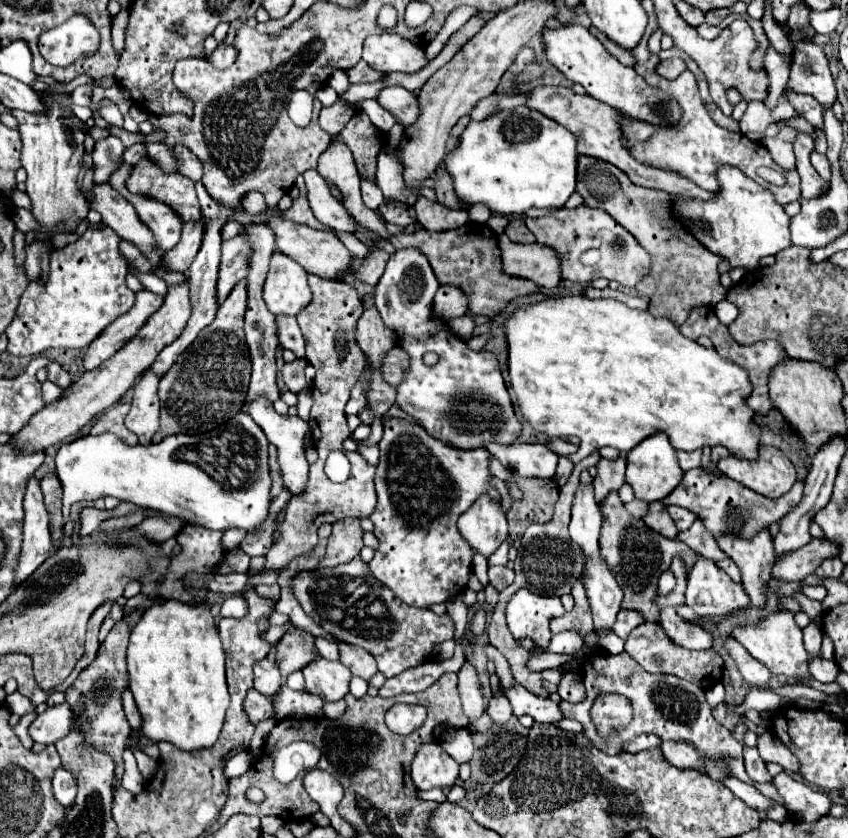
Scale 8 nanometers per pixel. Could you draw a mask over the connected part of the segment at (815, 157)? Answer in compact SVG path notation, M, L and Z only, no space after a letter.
M813 151L813 153L811 153L811 163L813 163L815 171L829 183L829 181L831 181L831 165L829 165L827 157L825 157L825 155L819 155L817 151Z

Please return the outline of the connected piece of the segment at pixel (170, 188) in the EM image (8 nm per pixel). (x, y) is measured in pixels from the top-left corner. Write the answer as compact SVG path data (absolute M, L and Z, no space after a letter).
M143 157L131 171L129 179L127 179L127 189L135 195L147 195L151 199L163 201L167 203L183 223L197 223L201 219L199 213L199 203L197 203L197 195L195 195L195 183L179 173L165 173L159 169L159 165L151 159L151 157Z

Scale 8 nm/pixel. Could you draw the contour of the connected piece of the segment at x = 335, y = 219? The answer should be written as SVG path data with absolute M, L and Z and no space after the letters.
M315 169L305 171L303 177L305 177L305 187L307 187L307 199L309 199L309 205L315 213L315 217L327 227L333 227L333 229L339 229L345 233L353 233L355 231L353 219L347 215L343 205L339 205L333 199L323 177Z

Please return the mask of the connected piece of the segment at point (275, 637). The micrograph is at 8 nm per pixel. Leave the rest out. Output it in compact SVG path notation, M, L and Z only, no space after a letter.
M287 623L287 625L281 625L281 627L269 627L267 631L263 631L263 633L261 633L261 639L263 639L265 643L273 645L273 643L277 643L277 641L279 641L279 637L281 637L285 631L289 631L291 627L293 627L291 623Z

